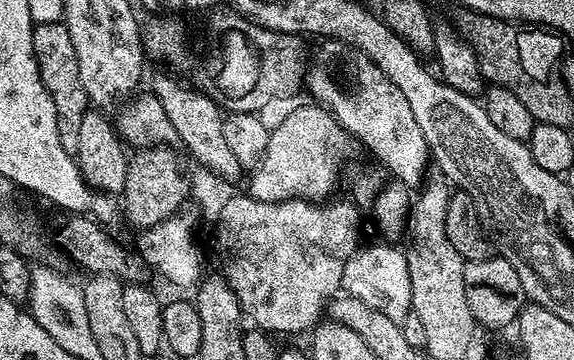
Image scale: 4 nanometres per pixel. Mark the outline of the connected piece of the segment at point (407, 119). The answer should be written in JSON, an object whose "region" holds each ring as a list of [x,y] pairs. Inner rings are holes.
{"region":[[[323,40],[318,45],[312,54],[310,51],[305,66],[305,90],[339,121],[354,141],[356,138],[361,145],[368,146],[372,156],[389,173],[396,174],[400,183],[418,183],[429,151],[425,136],[421,136],[421,128],[417,128],[417,119],[409,108],[409,100],[401,96],[397,84],[393,84],[393,80],[389,80],[389,76],[365,56],[365,52],[344,42]]]}

